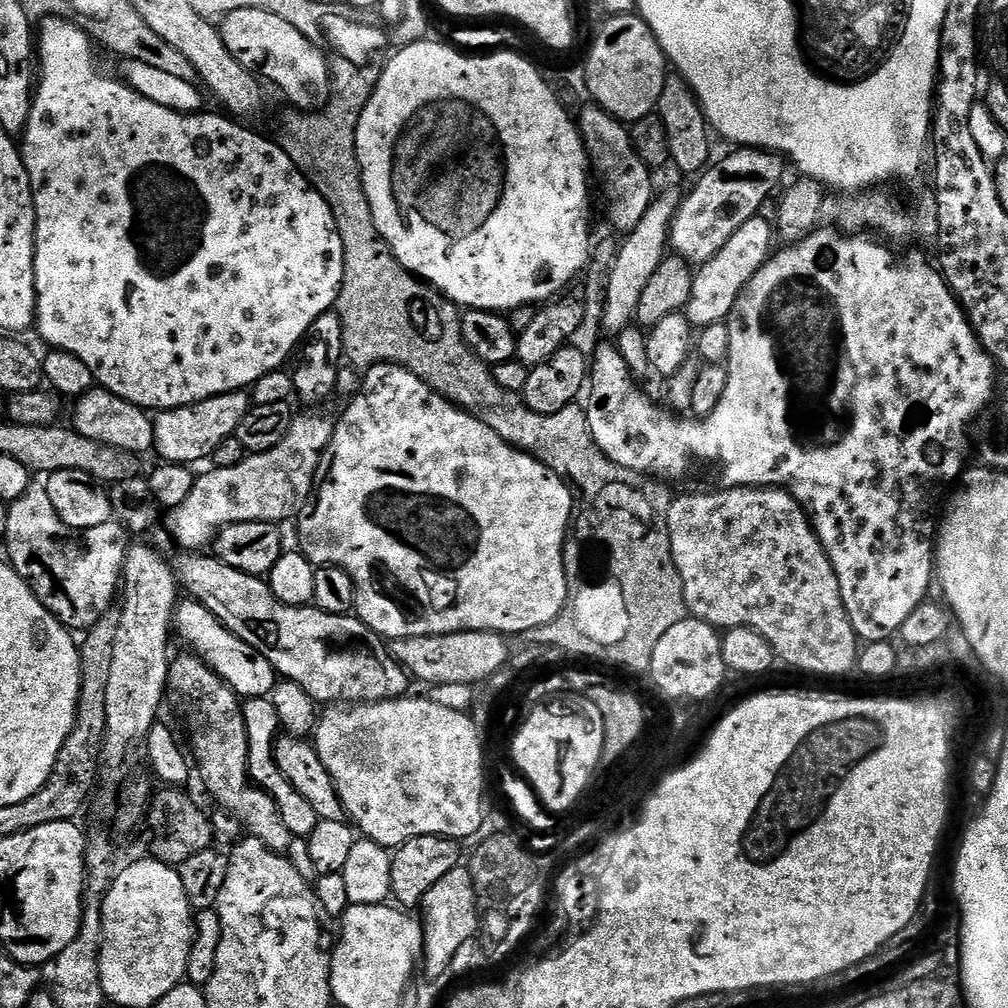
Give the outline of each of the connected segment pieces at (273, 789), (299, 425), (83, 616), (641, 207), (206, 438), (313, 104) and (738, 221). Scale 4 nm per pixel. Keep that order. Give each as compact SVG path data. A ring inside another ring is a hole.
M254 696L245 699L242 704L244 710L244 721L246 722L246 734L248 735L248 749L250 750L250 762L248 772L251 779L257 785L271 793L282 810L282 818L286 818L286 826L290 826L293 837L306 838L314 830L317 819L310 802L290 786L279 769L276 761L276 738L281 735L282 727L278 718L278 710L274 710L271 699L267 696Z
M297 415L289 432L273 449L245 455L238 466L212 468L205 476L197 475L186 502L167 513L169 534L181 544L181 549L204 550L215 541L220 529L230 524L261 520L279 525L280 520L291 521L313 495L320 453L328 449L333 427L333 421L324 416L311 420Z
M33 482L28 485L26 494L22 494L22 498L11 501L8 506L9 520L6 521L6 534L2 537L2 544L8 547L6 559L11 564L13 570L32 587L32 593L42 602L42 606L46 606L46 610L50 610L50 614L54 614L54 618L58 618L68 627L69 630L87 630L94 626L94 622L98 622L98 618L102 618L102 614L108 611L113 603L112 595L117 595L118 589L122 584L122 573L124 571L124 559L130 547L130 536L126 531L123 523L113 522L111 524L103 524L97 528L86 528L77 530L66 526L66 522L62 522L62 518L58 518L58 510L54 510L54 505L50 503L50 494L48 493L48 485L44 482Z
M595 102L578 112L578 127L580 137L584 139L584 149L588 152L588 162L594 184L600 187L600 200L604 203L604 216L608 224L619 234L627 234L642 222L642 214L654 199L652 192L653 169L638 158L634 150L632 133L621 121L611 116L604 108Z
M247 391L218 394L209 400L203 400L190 406L169 408L155 413L156 425L155 451L160 451L159 459L169 464L187 464L196 466L199 460L207 461L226 438L235 436L239 423L246 418L250 407Z
M244 7L227 13L220 22L221 36L227 50L238 58L242 66L254 73L263 81L270 81L278 86L281 92L298 110L312 110L327 104L331 98L331 67L321 50L299 29L297 23L286 20L270 11L258 10L257 7Z
M743 146L732 151L736 152L705 168L697 179L701 180L689 190L688 197L677 203L672 219L670 248L675 255L693 266L714 258L714 254L718 254L718 250L722 250L722 246L730 240L734 230L757 216L763 209L760 207L767 202L768 195L781 187L785 161L777 153Z

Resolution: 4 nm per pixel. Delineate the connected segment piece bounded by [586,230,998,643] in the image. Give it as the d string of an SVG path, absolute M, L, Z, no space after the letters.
M817 230L784 246L781 252L780 249L773 251L768 261L754 274L754 278L750 278L726 321L730 330L726 394L722 394L718 406L714 406L710 415L703 418L681 418L665 410L659 403L652 404L651 398L636 385L639 383L626 366L615 343L604 344L597 350L596 360L594 356L590 364L590 383L586 388L588 425L594 442L603 450L606 458L618 462L618 466L673 482L690 475L699 464L704 464L706 475L713 476L720 480L716 482L729 488L787 488L808 511L813 531L833 568L843 606L850 616L856 637L865 643L889 641L899 631L902 622L927 599L930 582L934 580L934 532L930 526L930 512L936 485L961 479L969 463L968 423L993 403L992 391L996 388L998 373L997 365L981 346L980 339L970 326L968 315L956 301L939 267L935 263L928 264L927 258L916 252L910 253L905 260L896 261L894 253L887 252L882 245L872 240L875 239L864 234Z

